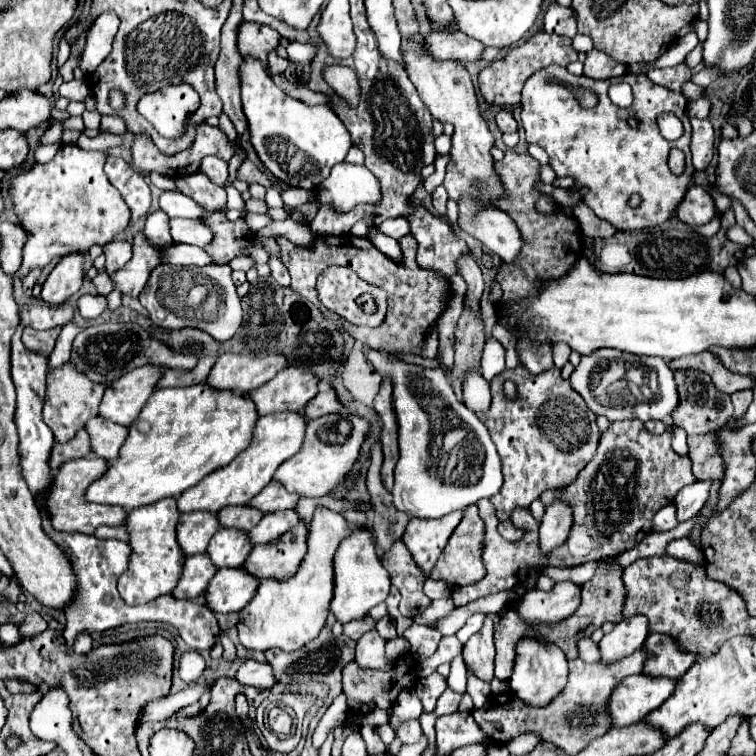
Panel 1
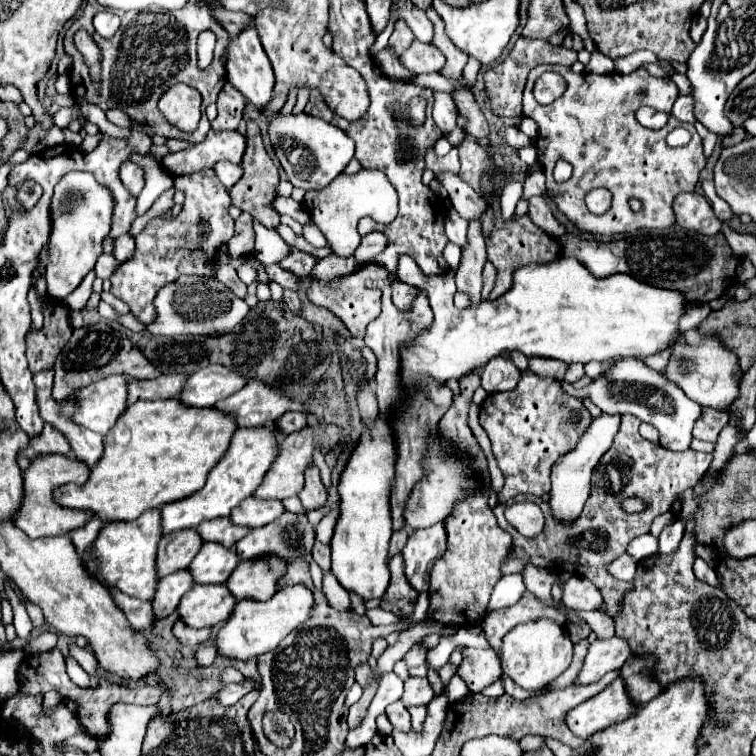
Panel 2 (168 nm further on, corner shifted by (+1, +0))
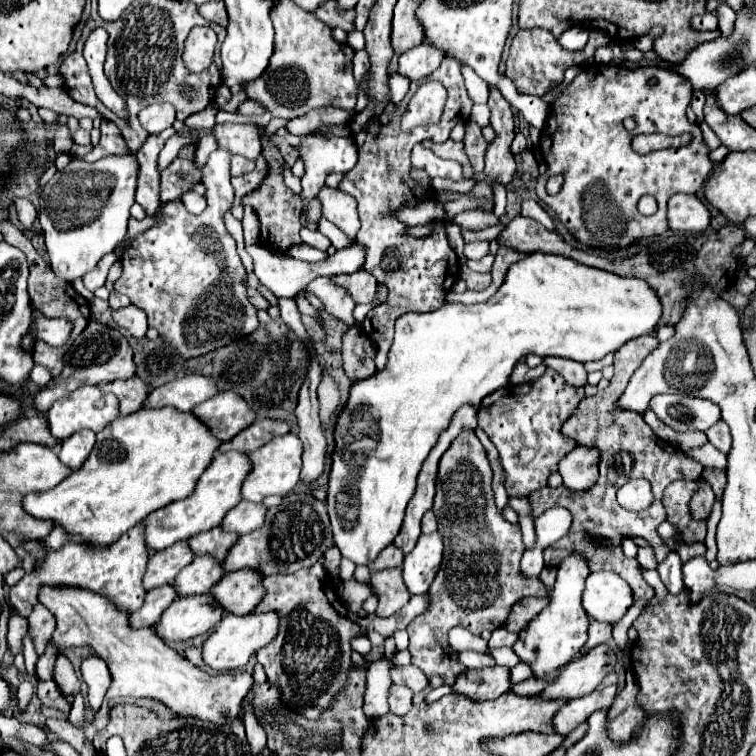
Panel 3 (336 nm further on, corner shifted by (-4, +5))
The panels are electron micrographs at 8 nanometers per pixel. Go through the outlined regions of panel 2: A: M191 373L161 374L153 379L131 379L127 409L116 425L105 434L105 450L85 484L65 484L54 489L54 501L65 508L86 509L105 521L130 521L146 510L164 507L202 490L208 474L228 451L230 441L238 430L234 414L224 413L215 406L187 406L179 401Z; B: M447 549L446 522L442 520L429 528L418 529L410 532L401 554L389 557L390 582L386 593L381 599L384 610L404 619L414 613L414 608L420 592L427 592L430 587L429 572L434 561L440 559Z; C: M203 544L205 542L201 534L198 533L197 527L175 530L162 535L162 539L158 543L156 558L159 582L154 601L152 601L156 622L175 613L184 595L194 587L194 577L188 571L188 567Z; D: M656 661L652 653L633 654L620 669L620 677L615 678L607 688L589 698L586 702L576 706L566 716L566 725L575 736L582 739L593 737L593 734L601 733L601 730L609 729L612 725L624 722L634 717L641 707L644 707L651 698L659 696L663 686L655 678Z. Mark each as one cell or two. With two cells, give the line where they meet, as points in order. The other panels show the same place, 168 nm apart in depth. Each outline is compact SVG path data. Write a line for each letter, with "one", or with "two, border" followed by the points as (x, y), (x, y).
A: two, border (178, 398), (136, 400), (127, 405)
B: two, border (401, 553), (405, 577), (418, 593)
C: two, border (187, 568), (178, 569), (159, 578)
D: two, border (620, 676), (628, 689), (630, 697), (641, 706)

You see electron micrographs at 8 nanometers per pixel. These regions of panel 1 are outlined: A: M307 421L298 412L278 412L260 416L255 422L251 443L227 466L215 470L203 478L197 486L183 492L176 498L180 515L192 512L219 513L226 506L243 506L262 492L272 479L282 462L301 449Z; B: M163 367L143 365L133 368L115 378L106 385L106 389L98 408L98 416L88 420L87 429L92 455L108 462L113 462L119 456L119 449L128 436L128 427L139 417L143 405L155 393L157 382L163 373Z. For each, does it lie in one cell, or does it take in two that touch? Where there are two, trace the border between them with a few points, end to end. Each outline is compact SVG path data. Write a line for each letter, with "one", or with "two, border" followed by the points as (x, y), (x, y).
A: one
B: two, border (98, 414), (106, 420), (115, 421), (127, 427)

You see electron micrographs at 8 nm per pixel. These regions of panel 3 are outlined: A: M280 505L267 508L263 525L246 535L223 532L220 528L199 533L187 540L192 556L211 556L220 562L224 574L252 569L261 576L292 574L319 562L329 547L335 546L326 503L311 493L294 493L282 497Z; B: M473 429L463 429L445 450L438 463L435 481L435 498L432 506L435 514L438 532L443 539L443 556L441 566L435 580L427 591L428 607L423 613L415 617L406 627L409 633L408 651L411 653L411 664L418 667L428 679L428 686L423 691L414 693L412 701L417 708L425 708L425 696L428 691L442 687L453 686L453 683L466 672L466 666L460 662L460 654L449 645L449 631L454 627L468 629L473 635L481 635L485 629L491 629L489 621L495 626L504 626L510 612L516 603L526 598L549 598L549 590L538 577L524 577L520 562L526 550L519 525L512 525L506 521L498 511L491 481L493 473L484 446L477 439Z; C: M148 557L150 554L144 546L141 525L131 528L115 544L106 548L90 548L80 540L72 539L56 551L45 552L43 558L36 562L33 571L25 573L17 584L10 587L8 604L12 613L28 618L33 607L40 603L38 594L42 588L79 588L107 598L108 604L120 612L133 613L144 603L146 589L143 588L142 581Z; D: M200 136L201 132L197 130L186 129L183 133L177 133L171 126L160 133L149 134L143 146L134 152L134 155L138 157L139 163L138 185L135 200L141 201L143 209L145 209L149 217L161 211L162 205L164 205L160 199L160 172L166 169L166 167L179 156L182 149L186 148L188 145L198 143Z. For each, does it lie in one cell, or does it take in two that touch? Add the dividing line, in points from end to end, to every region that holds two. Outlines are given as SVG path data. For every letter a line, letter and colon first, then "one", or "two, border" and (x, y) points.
A: two, border (238, 536), (228, 549), (220, 562)
B: one
C: one
D: two, border (176, 133), (164, 143), (158, 153), (157, 168), (160, 171)

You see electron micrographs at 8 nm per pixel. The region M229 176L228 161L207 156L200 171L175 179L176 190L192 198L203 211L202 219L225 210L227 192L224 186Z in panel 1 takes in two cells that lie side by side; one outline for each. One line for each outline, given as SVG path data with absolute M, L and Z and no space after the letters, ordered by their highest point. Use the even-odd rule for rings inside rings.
M207 156L201 161L200 171L206 174L216 186L224 187L229 176L228 161Z
M201 171L175 179L176 190L192 198L203 211L202 219L225 210L227 192L224 187L216 186Z

